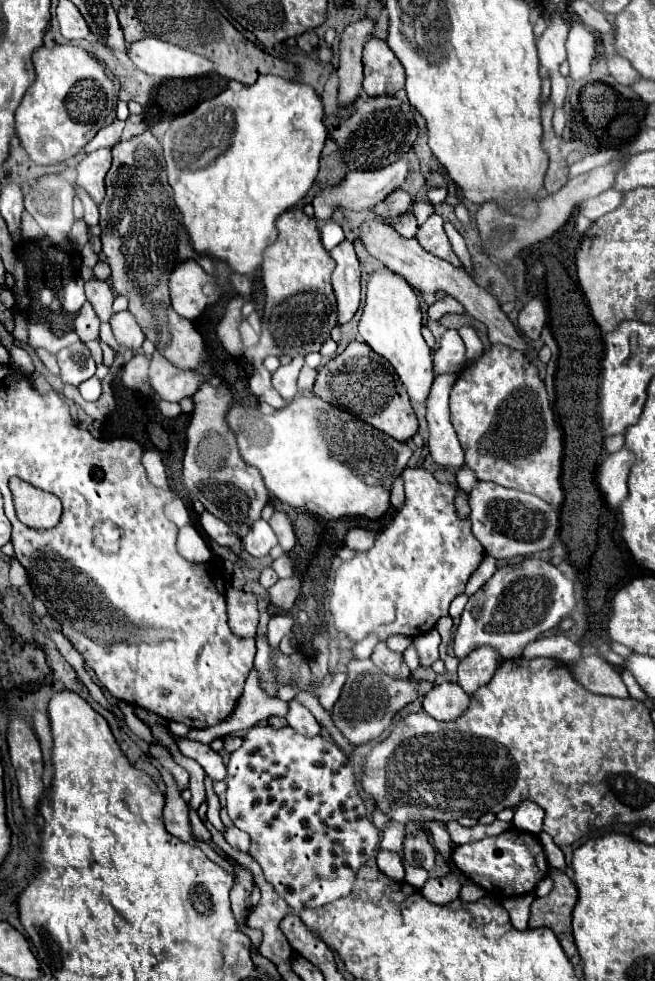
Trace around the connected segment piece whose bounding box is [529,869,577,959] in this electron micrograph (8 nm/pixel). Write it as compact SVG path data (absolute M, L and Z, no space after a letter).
M551 869L551 877L553 877L551 893L547 897L535 897L531 903L529 929L537 927L553 929L567 957L577 959L577 949L571 933L571 913L577 903L577 887L559 869Z

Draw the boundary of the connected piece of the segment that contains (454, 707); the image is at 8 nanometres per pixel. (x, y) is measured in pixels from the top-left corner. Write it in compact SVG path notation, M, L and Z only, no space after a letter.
M451 681L435 685L423 699L423 709L437 721L451 721L461 717L467 709L469 695Z

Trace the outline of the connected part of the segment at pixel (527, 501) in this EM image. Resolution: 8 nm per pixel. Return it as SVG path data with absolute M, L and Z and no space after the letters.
M477 483L477 489L471 491L471 521L473 521L473 535L485 545L487 555L495 559L509 559L509 557L527 557L537 551L551 549L555 539L559 537L561 519L559 511L545 503L543 499L517 491L505 489L495 483Z

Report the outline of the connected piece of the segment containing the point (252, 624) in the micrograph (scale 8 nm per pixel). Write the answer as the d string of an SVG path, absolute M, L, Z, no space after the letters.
M229 585L227 587L227 615L229 615L229 627L235 635L255 637L257 623L259 623L255 595Z

